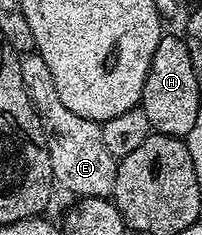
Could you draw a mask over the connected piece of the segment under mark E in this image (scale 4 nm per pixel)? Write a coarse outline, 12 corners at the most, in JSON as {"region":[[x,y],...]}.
{"region":[[36,51],[24,91],[46,133],[55,182],[78,199],[109,198],[118,161],[101,124],[60,103]]}

